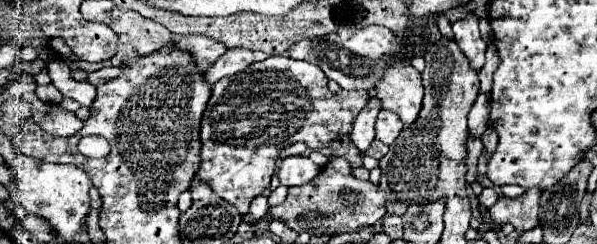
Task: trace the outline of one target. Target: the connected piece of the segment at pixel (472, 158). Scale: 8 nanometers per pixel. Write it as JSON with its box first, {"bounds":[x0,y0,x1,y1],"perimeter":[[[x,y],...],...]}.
{"bounds":[466,136,482,184],"perimeter":[[[468,136],[466,140],[466,148],[468,148],[468,154],[466,154],[466,166],[468,166],[468,172],[466,172],[466,182],[472,184],[476,180],[476,162],[478,158],[482,156],[482,140],[478,136]]]}

